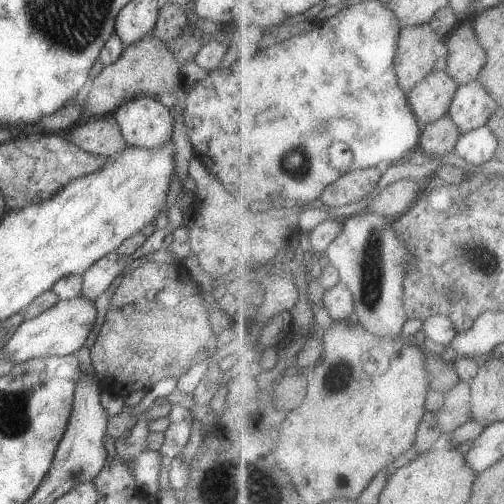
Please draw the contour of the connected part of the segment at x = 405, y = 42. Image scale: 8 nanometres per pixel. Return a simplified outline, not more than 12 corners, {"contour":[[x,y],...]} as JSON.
{"contour":[[431,23],[404,28],[397,74],[406,92],[437,69]]}

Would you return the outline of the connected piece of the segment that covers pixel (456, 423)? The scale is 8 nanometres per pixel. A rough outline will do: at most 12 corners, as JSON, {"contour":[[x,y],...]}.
{"contour":[[472,385],[446,393],[438,424],[446,434],[472,418]]}

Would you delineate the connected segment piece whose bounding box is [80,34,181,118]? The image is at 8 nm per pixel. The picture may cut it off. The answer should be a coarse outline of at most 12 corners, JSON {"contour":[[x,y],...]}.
{"contour":[[149,34],[102,68],[87,117],[111,117],[136,97],[174,92],[180,68]]}

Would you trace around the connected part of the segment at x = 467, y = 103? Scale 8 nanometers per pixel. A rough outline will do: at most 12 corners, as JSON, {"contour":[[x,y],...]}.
{"contour":[[461,86],[449,115],[463,133],[487,126],[499,108],[489,89]]}

